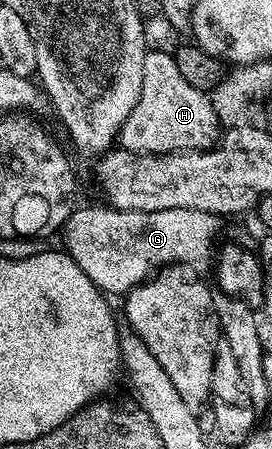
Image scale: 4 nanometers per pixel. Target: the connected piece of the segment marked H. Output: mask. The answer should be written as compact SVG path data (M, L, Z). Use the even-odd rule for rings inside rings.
M150 48L143 59L143 87L139 103L127 115L121 128L120 148L132 153L190 153L196 149L212 149L223 132L204 89L191 87L179 75L177 58L172 52Z

